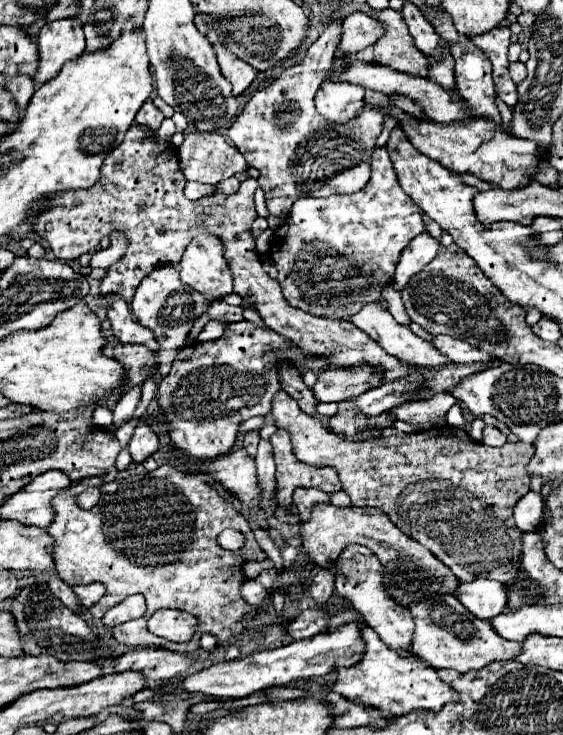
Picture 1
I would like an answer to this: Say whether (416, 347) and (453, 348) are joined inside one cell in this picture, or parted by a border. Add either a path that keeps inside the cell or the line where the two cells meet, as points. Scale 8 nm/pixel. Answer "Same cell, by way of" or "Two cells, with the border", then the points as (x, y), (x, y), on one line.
Two cells, with the border (431, 341), (431, 343), (438, 350), (440, 350), (442, 354), (445, 354), (453, 363)

